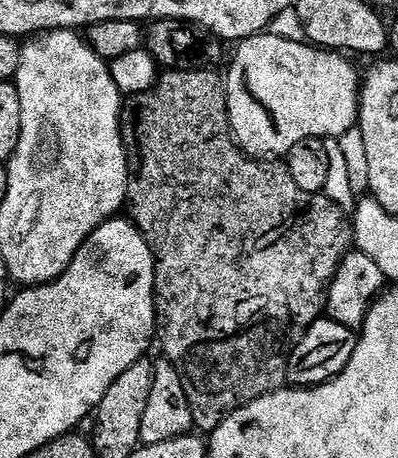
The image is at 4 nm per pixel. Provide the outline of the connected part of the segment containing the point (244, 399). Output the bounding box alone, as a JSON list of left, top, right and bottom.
[122,69,354,433]

